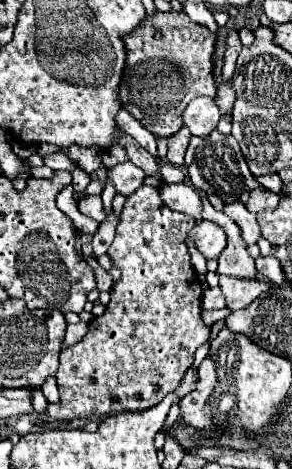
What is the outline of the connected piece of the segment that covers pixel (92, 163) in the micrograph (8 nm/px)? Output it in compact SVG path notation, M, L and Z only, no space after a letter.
M71 147L71 149L67 149L67 157L73 159L73 162L77 163L88 174L103 166L102 155L103 149L101 147L91 147L91 149Z

